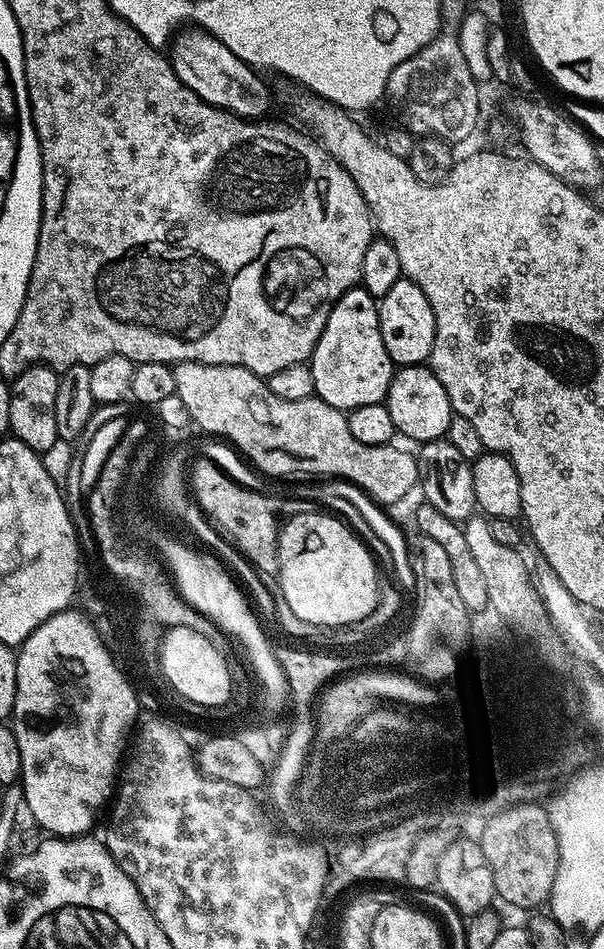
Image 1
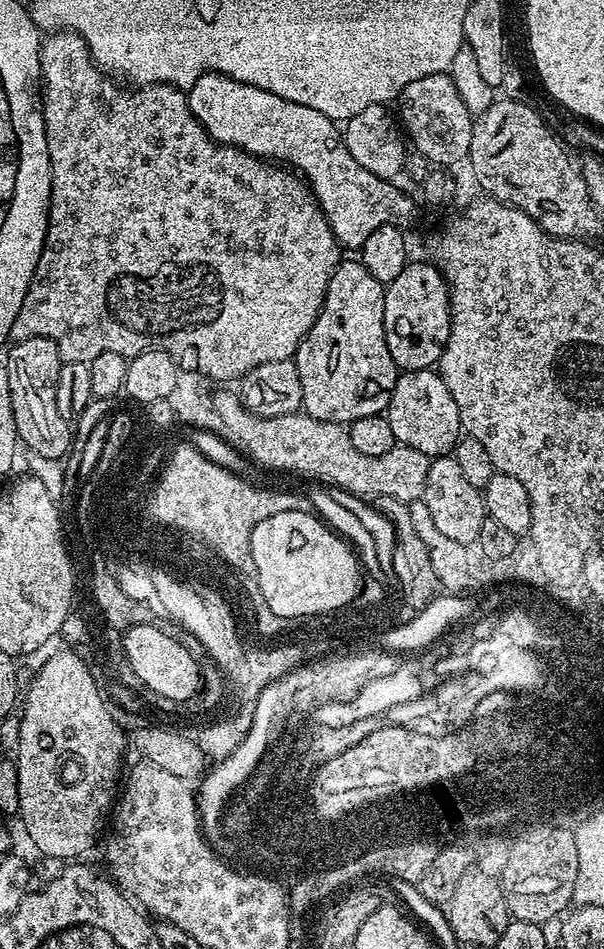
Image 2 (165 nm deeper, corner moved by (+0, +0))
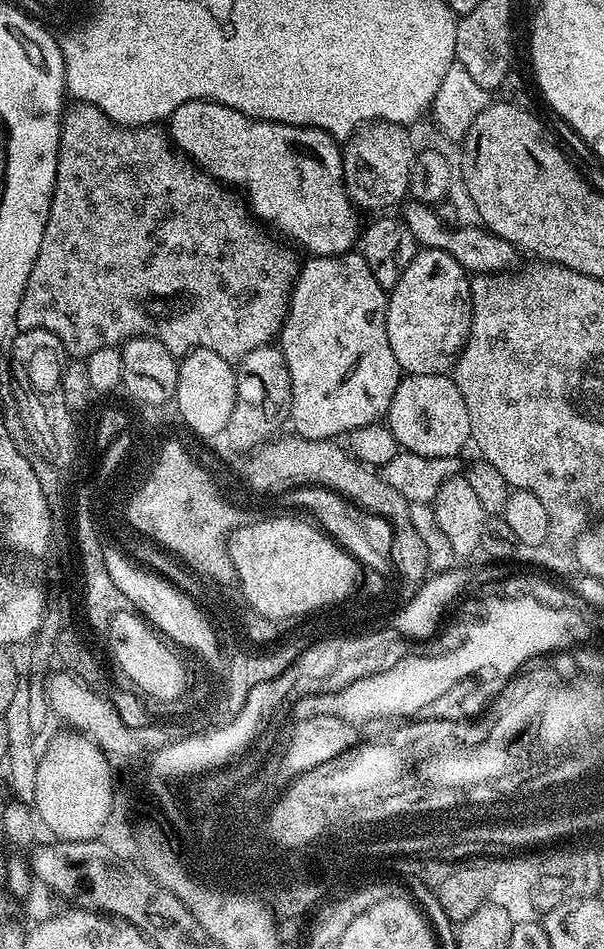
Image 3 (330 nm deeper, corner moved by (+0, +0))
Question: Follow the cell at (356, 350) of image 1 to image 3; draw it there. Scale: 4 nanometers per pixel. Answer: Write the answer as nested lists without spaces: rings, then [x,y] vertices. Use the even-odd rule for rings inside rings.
[[[359,251],[308,258],[305,264],[303,261],[288,302],[288,317],[278,337],[278,347],[286,358],[292,383],[290,424],[296,427],[295,435],[299,439],[340,438],[358,426],[377,423],[387,413],[402,379],[402,370],[388,341],[388,297],[389,293],[374,278]]]

